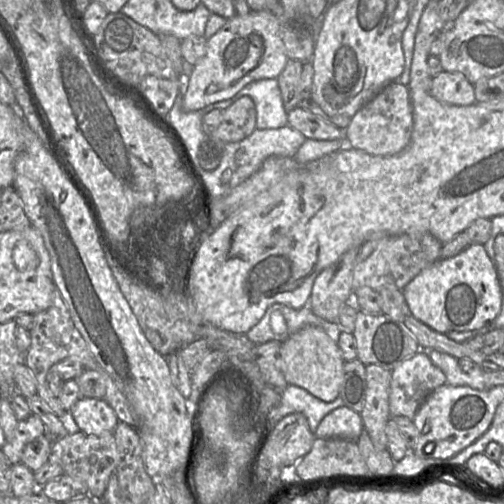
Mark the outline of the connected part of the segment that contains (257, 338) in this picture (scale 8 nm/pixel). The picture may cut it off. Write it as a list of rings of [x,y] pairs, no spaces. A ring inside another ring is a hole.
[[[273,304],[245,335],[255,344],[273,340],[283,342],[307,326],[321,328],[334,342],[338,342],[342,332],[337,322],[330,322],[316,316],[309,306],[294,309],[283,304]]]

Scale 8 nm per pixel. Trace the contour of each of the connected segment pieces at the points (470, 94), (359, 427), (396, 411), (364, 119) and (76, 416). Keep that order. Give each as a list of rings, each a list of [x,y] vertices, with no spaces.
[[[442,71],[433,77],[430,93],[446,104],[468,106],[476,103],[474,84],[459,72]]]
[[[342,406],[326,415],[314,434],[316,438],[320,439],[357,440],[363,430],[364,426],[360,413]]]
[[[419,350],[404,360],[392,372],[389,391],[389,411],[391,417],[404,416],[413,420],[420,406],[438,387],[446,384],[444,373],[430,360],[427,351]]]
[[[396,81],[384,87],[351,117],[345,129],[345,143],[371,155],[391,156],[409,145],[413,124],[413,105],[409,88]]]
[[[81,397],[69,412],[78,429],[86,434],[113,432],[119,423],[114,410],[103,399]]]

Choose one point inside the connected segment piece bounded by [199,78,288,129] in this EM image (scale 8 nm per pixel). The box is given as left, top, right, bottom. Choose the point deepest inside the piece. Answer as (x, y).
(270, 113)

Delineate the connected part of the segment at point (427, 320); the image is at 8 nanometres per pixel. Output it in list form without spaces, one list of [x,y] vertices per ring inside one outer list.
[[[471,244],[453,257],[438,259],[416,275],[402,292],[413,316],[442,334],[479,330],[497,317],[503,304],[496,266],[482,244]]]

